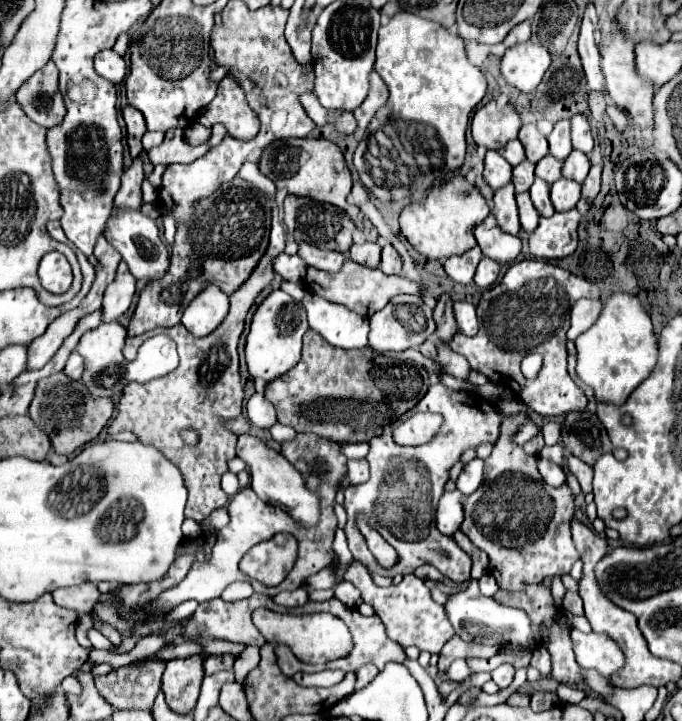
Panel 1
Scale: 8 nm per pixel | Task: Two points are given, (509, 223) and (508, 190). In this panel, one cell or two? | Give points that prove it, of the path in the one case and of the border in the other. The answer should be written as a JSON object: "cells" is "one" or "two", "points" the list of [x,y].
{"cells":"one","points":[[511,222]]}

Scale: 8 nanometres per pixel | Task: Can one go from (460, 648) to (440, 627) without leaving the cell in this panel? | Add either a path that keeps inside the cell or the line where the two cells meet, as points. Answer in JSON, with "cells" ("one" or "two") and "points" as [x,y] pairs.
{"cells":"two","points":[[439,654],[440,651],[444,648],[444,645],[455,634]]}

